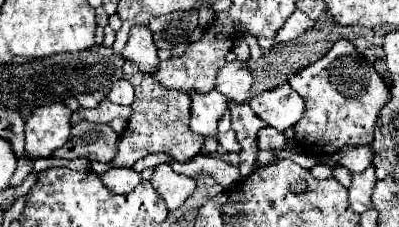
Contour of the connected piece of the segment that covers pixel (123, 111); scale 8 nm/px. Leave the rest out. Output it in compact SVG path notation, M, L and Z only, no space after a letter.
M103 100L97 108L79 108L79 110L75 110L73 116L71 116L71 124L77 124L77 122L81 122L81 120L109 124L109 122L115 120L115 118L121 118L127 121L131 114L131 106L111 104L109 100Z

